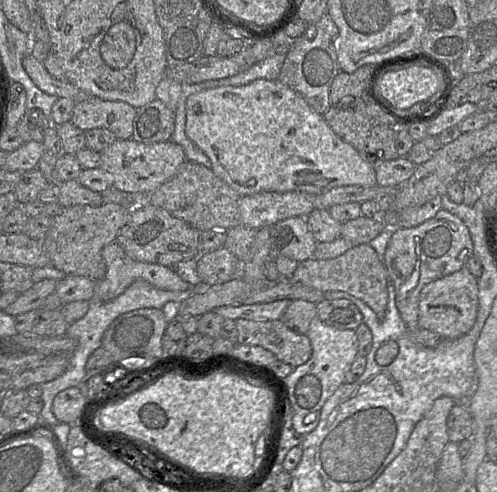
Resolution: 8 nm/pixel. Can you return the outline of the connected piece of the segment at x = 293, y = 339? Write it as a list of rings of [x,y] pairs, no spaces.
[[[235,320],[237,344],[257,345],[272,352],[277,360],[296,368],[312,355],[311,342],[306,334],[298,334],[283,321]]]

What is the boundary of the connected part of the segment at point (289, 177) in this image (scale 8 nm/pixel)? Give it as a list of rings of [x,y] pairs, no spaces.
[[[257,79],[243,86],[220,86],[205,89],[190,95],[186,100],[187,137],[210,159],[212,171],[241,197],[260,192],[288,192],[298,191],[310,195],[319,195],[339,186],[359,185],[365,187],[377,184],[375,167],[348,142],[337,136],[326,123],[323,115],[311,108],[307,101],[296,91],[281,83],[279,80]]]

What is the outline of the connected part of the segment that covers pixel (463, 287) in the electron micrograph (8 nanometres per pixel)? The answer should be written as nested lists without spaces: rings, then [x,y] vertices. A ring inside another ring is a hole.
[[[466,267],[426,284],[419,295],[418,327],[431,330],[442,339],[456,339],[474,325],[478,311],[478,281]]]

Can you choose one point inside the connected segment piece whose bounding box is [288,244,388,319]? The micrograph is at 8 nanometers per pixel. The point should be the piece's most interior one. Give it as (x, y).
(360, 271)

